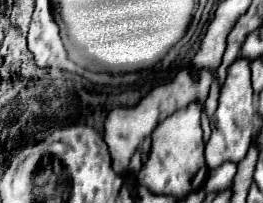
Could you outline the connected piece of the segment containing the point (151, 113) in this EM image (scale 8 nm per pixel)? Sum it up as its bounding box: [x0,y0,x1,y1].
[103,69,211,175]

